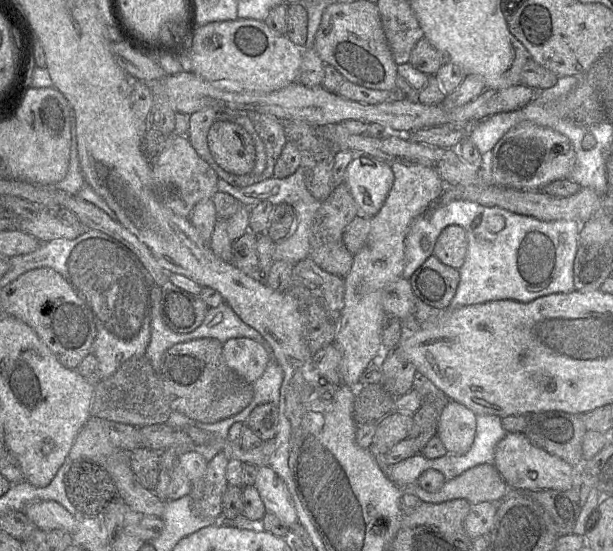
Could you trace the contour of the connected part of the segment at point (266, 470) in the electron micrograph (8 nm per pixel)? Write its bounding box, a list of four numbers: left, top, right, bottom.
[254,466,298,528]

